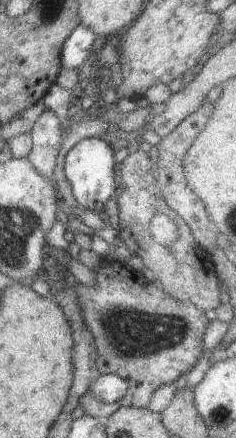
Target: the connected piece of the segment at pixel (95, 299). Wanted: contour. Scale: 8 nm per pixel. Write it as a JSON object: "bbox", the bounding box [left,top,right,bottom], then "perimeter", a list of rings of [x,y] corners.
{"bbox":[75,256,209,421],"perimeter":[[[102,256],[95,272],[95,283],[85,285],[78,280],[75,291],[86,328],[91,332],[95,342],[96,364],[101,375],[115,374],[126,381],[126,396],[117,403],[100,402],[91,392],[84,393],[79,400],[86,415],[98,417],[105,421],[120,407],[148,406],[150,397],[161,386],[176,382],[179,376],[190,372],[196,365],[203,347],[203,336],[209,323],[205,311],[195,307],[191,302],[175,299],[164,289],[148,282],[141,272],[129,269],[125,261],[119,262]]]}

